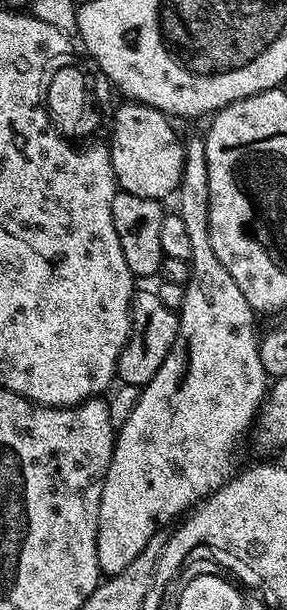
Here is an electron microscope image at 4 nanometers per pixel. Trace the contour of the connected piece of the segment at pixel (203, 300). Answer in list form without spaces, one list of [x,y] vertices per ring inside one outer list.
[[[200,136],[193,137],[184,142],[184,147],[179,212],[191,239],[191,255],[187,262],[189,279],[184,284],[183,303],[177,313],[175,343],[171,351],[167,351],[163,367],[155,371],[155,379],[142,388],[127,421],[115,433],[97,520],[98,567],[105,575],[123,571],[123,567],[147,547],[147,539],[151,539],[155,531],[166,528],[170,524],[168,521],[176,522],[182,514],[235,476],[239,469],[237,452],[241,449],[241,440],[252,430],[271,384],[263,367],[257,325],[253,322],[255,310],[247,299],[243,299],[243,291],[239,291],[235,279],[231,279],[231,271],[223,267],[219,255],[215,255],[215,247],[211,247],[209,176],[204,140]]]

